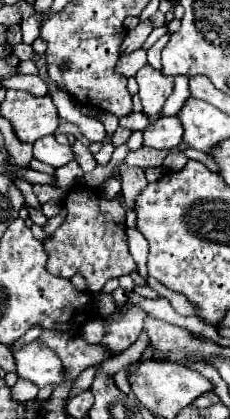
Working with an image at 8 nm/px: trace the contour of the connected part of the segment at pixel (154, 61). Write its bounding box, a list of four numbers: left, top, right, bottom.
[147,32,169,70]

